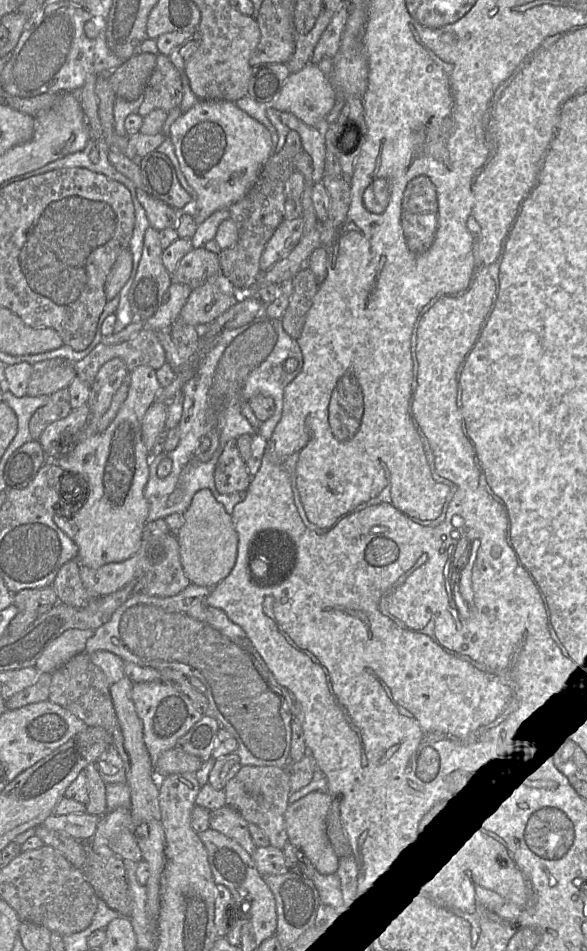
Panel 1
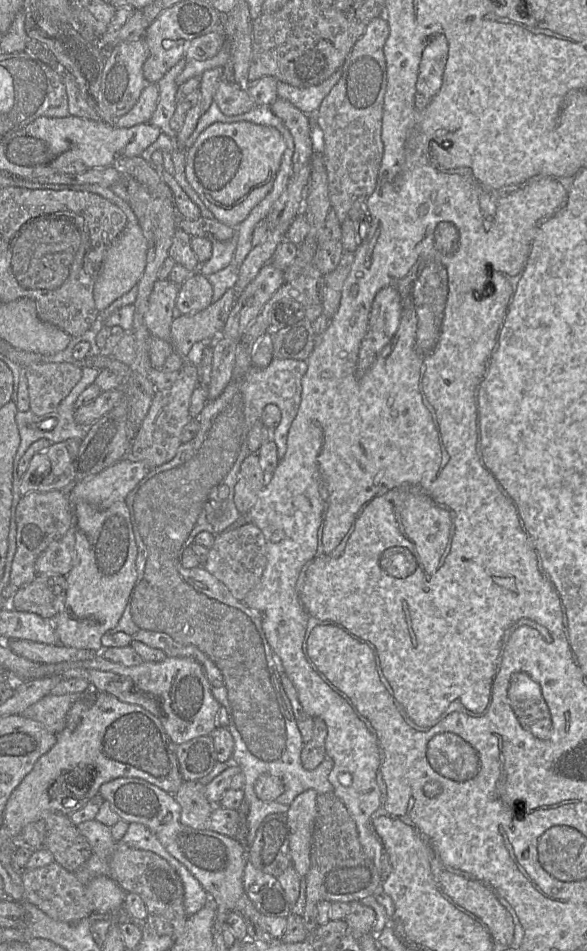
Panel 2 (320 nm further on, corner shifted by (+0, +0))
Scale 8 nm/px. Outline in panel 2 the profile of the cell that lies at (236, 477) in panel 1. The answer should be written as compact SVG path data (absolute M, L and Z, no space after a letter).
M257 453L248 454L240 465L234 486L234 504L241 515L247 515L268 476L260 466Z

